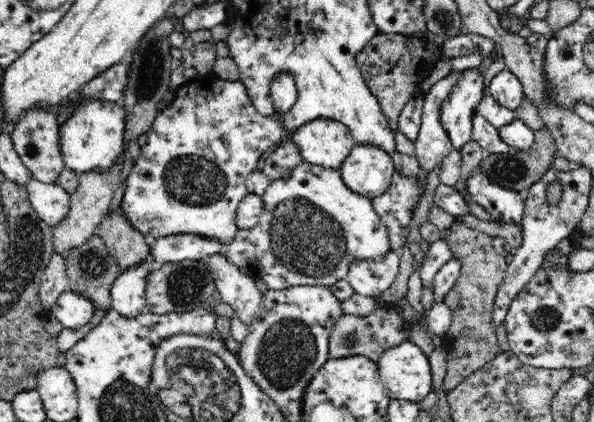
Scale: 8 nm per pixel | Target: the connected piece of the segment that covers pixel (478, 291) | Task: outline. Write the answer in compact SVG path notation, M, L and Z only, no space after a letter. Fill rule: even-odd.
M455 223L448 229L440 230L440 240L448 244L453 257L461 261L462 268L458 281L442 299L453 313L449 330L441 336L447 357L447 373L443 387L450 391L473 371L484 367L502 352L496 342L492 310L498 287L505 277L507 264L502 257L500 265L500 257L492 251L492 239L489 235L474 231L464 224Z

